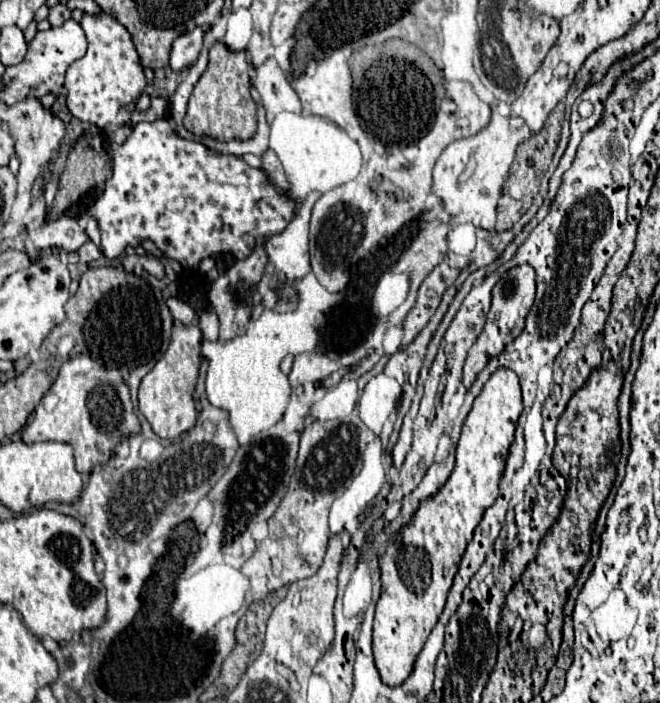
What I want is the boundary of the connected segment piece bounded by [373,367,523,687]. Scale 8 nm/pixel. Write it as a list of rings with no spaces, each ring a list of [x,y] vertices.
[[[505,367],[493,371],[463,423],[453,473],[433,497],[421,501],[413,519],[401,529],[399,545],[391,543],[387,553],[379,557],[381,599],[375,611],[373,653],[381,679],[391,687],[401,685],[413,671],[415,657],[441,615],[473,529],[499,493],[499,479],[521,411],[523,401],[517,375]]]

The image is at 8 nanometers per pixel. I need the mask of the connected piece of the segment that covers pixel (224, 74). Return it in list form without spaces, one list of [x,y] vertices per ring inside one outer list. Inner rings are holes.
[[[217,41],[209,49],[209,67],[197,81],[193,95],[189,99],[187,115],[183,119],[185,129],[189,129],[197,137],[215,137],[215,139],[249,139],[257,127],[255,103],[249,95],[251,79],[249,79],[249,63],[245,51],[231,51],[225,43]]]

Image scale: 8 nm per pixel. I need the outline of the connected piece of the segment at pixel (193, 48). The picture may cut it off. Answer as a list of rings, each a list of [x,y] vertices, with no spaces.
[[[199,27],[177,37],[173,43],[173,49],[171,49],[171,59],[169,59],[171,71],[179,73],[179,71],[191,67],[193,61],[197,61],[197,57],[199,57],[201,45],[203,45],[203,31]]]

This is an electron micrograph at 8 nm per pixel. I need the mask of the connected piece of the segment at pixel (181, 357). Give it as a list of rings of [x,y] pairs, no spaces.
[[[179,321],[173,323],[173,333],[169,339],[169,349],[165,357],[157,361],[157,365],[141,379],[139,383],[139,411],[145,415],[153,431],[163,439],[175,439],[181,433],[189,431],[195,425],[197,409],[195,409],[195,383],[199,377],[201,365],[201,331],[197,325],[183,325]]]

